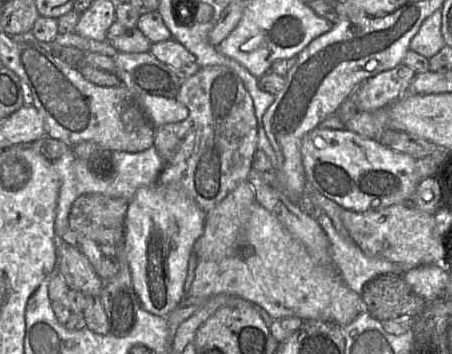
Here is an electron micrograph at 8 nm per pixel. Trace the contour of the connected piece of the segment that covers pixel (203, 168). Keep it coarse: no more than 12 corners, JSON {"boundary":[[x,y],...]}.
{"boundary":[[223,65],[184,80],[156,128],[158,183],[207,213],[248,179],[253,100]]}

